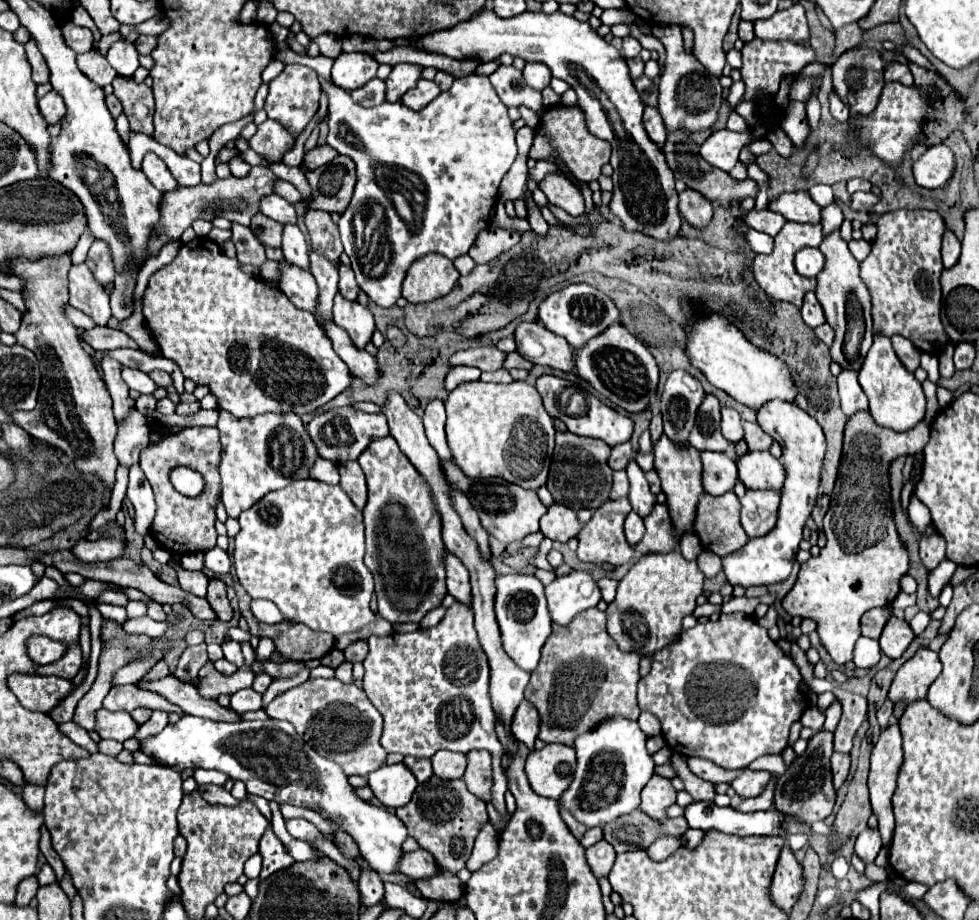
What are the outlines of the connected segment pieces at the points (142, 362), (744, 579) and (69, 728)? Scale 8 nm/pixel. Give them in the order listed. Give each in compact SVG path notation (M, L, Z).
M109 350L109 354L111 354L111 358L115 358L117 362L121 362L123 366L129 366L129 368L137 368L137 370L143 370L143 372L147 372L147 370L167 370L169 374L171 374L171 378L173 378L173 384L175 384L175 388L177 388L177 394L181 396L183 394L183 382L185 382L185 378L183 378L183 374L181 374L181 370L179 370L179 366L177 364L173 364L173 360L167 360L167 358L163 358L163 356L149 356L149 354L145 354L145 352L141 352L141 350Z
M771 400L769 404L763 404L757 410L756 419L757 424L775 442L781 444L783 448L781 464L787 470L787 478L781 490L781 508L779 508L777 526L767 536L751 538L741 550L723 558L723 572L727 582L731 586L743 586L743 588L769 586L775 582L783 582L791 574L791 566L799 550L799 542L803 538L805 520L811 516L811 510L817 500L819 474L823 468L823 456L825 456L825 436L821 426L797 404Z
M73 721L59 724L60 731L77 745L85 748L90 754L98 752L98 744L94 742L89 733Z

